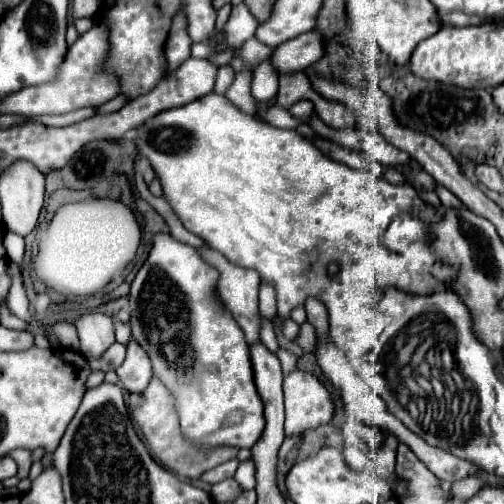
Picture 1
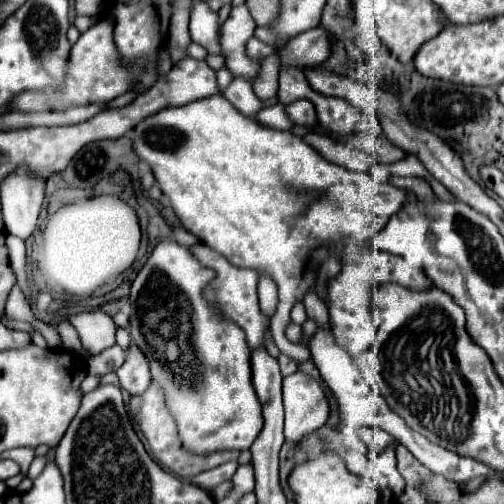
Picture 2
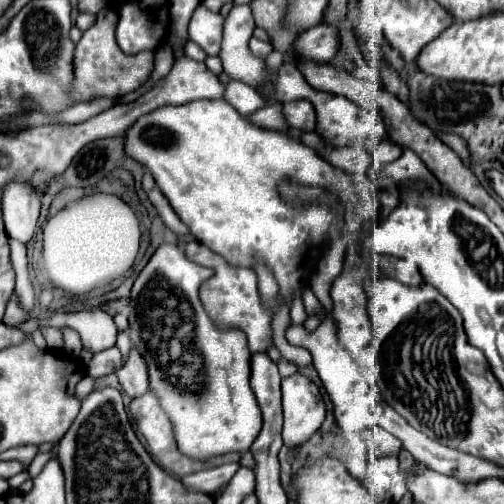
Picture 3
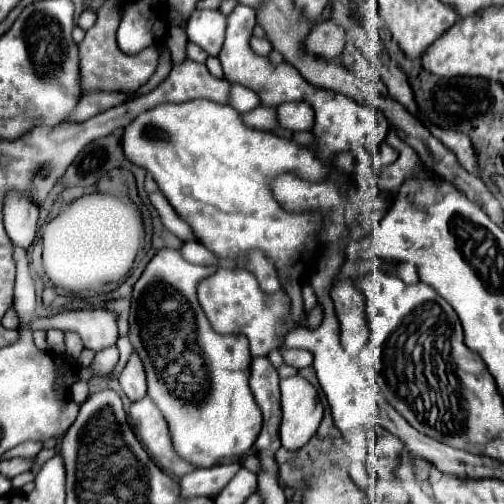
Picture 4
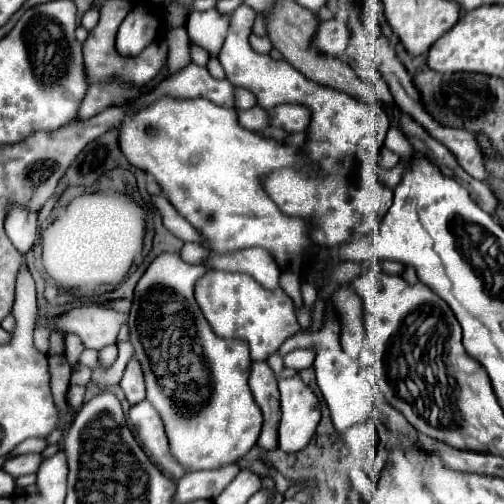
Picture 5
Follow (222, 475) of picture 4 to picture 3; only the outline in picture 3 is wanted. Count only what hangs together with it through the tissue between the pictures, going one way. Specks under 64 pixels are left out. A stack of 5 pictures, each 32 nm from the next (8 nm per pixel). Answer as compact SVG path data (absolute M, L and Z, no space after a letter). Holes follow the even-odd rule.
M230 462L230 464L222 464L210 470L200 470L196 474L184 476L182 482L190 488L190 490L198 490L204 494L214 494L214 488L220 488L222 484L230 482L230 478L234 476L234 472L238 470L238 462Z

